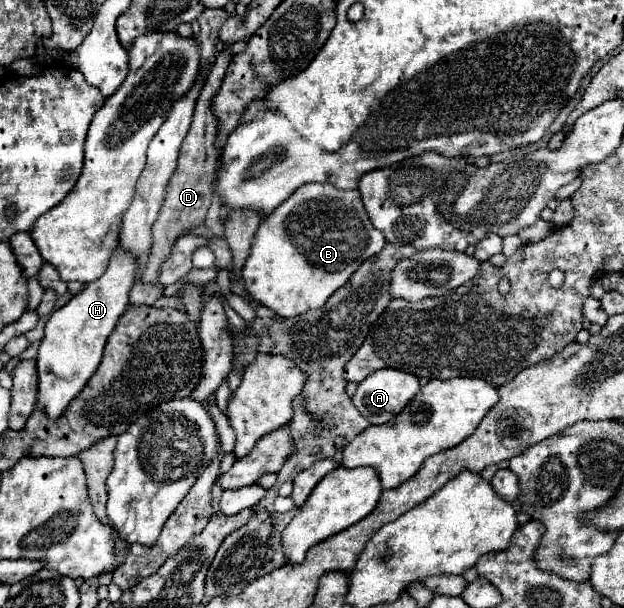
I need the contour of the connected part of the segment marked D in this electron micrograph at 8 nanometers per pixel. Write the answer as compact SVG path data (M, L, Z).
M223 51L217 55L217 61L207 77L207 83L199 95L197 107L195 107L195 115L193 115L193 123L191 129L181 145L181 155L179 155L179 163L177 169L167 185L167 193L165 193L165 203L161 207L159 219L153 225L153 251L149 257L149 263L143 267L141 271L141 281L153 283L159 277L159 269L161 263L165 261L165 257L171 253L173 243L177 241L177 237L181 235L181 231L185 231L187 227L197 227L205 221L205 213L211 205L211 197L213 197L213 181L215 181L215 171L217 171L217 149L215 149L215 135L217 135L217 121L215 115L211 113L211 97L219 91L219 85L225 77L227 65L231 61L231 53Z

